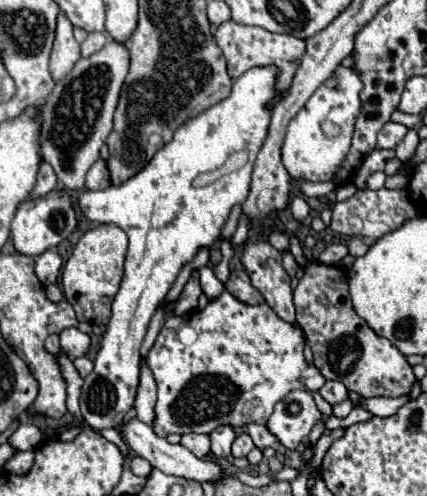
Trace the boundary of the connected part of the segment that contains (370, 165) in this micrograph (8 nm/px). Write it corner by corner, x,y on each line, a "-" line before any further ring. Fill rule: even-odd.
374,150
362,164
362,168
358,170
358,176
354,178
354,184
356,188
366,188
366,178
376,172
376,170
384,170
384,164
386,160
394,158
394,150

